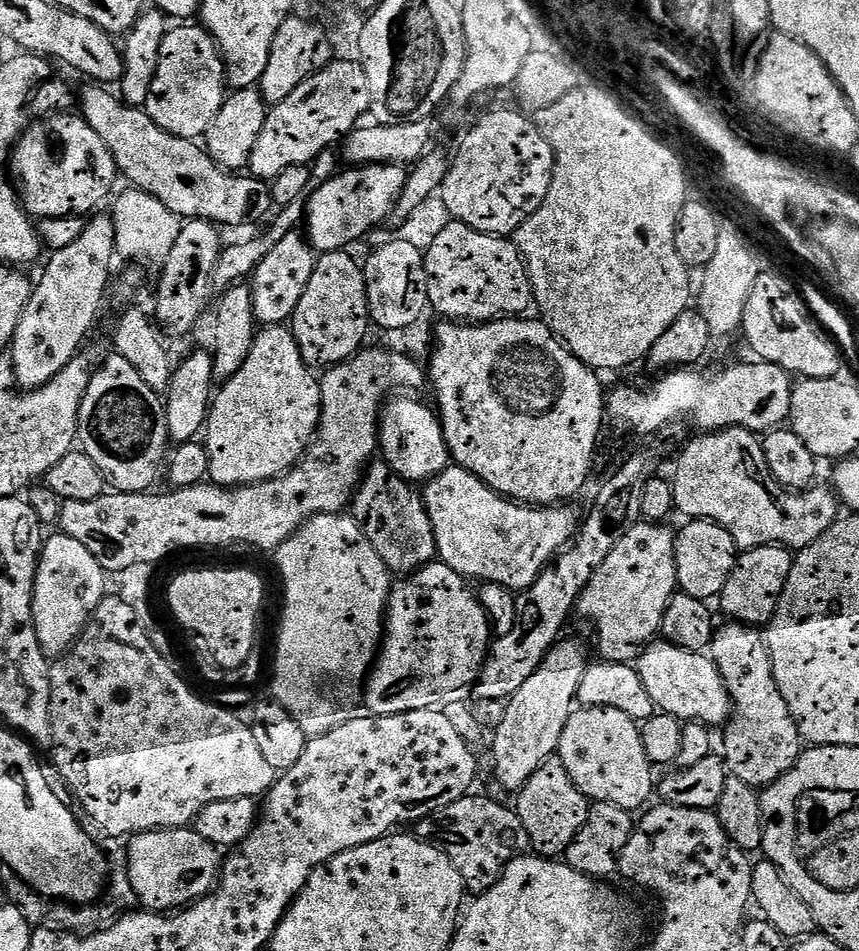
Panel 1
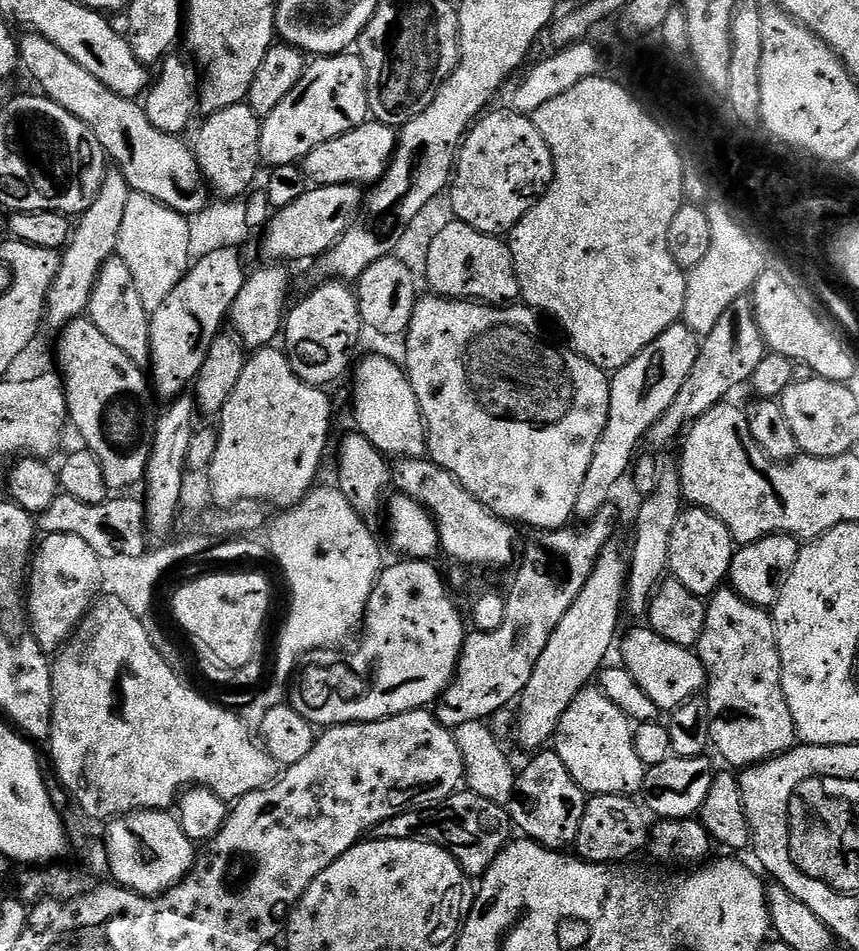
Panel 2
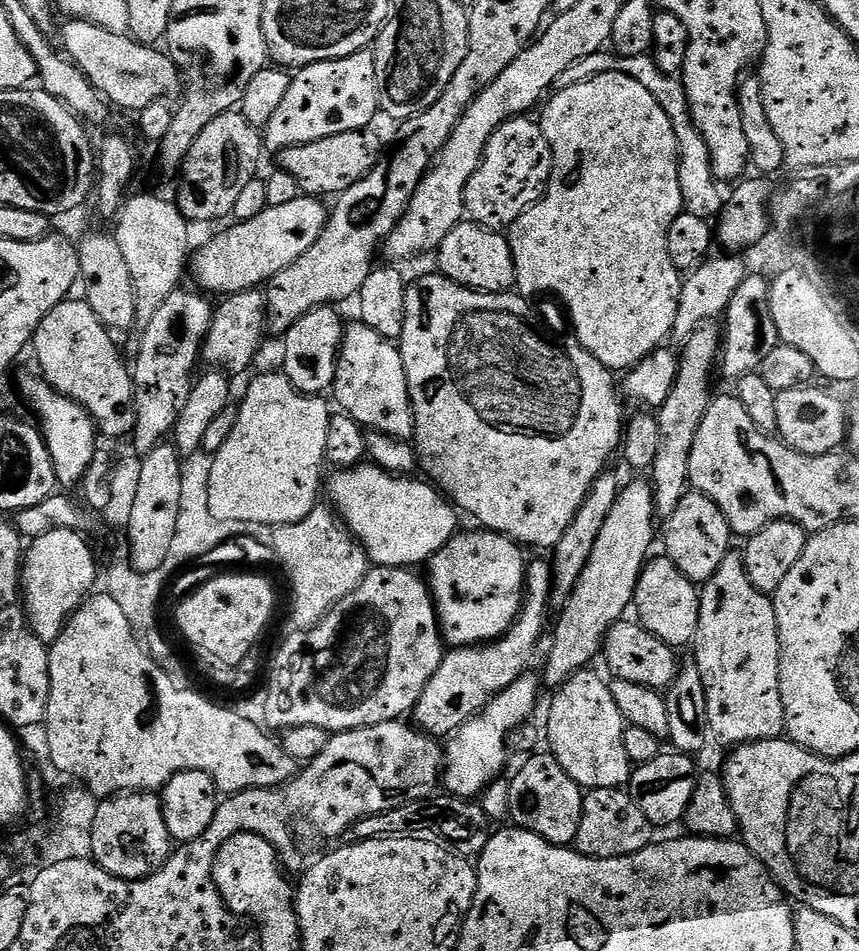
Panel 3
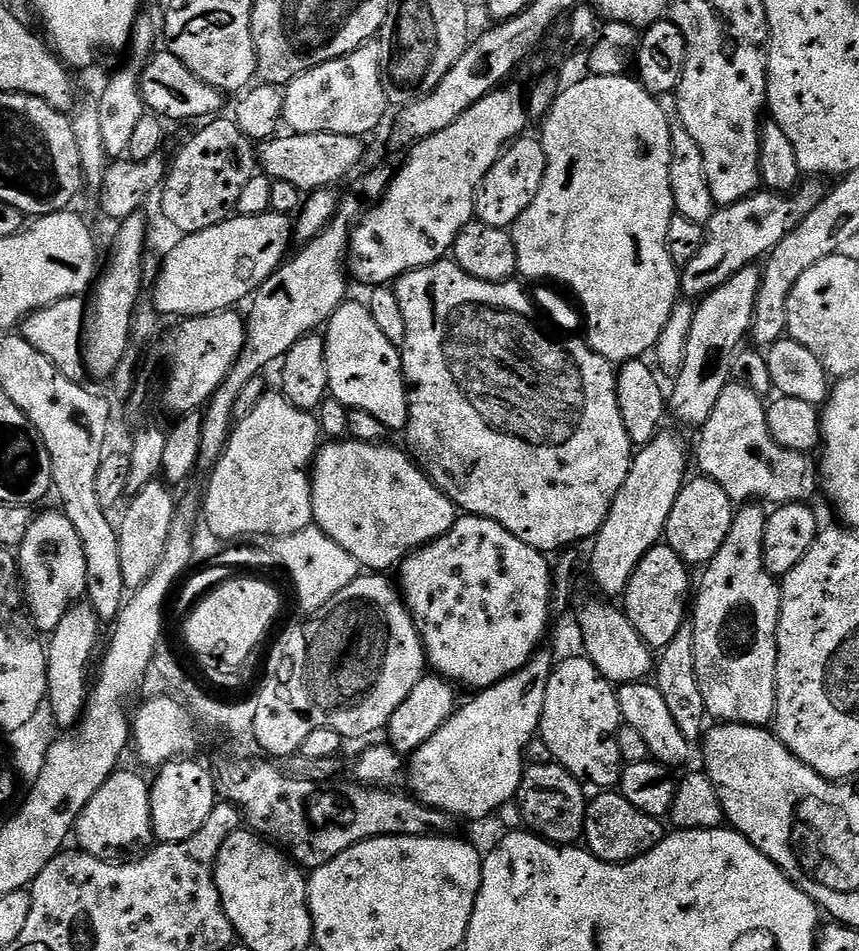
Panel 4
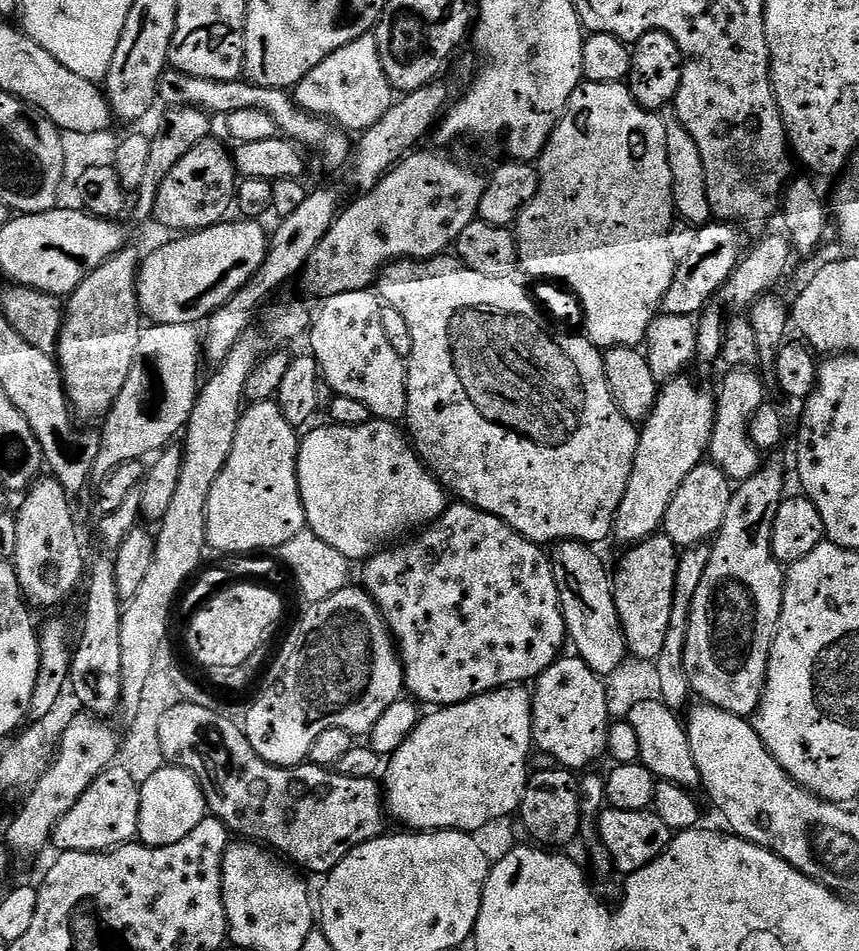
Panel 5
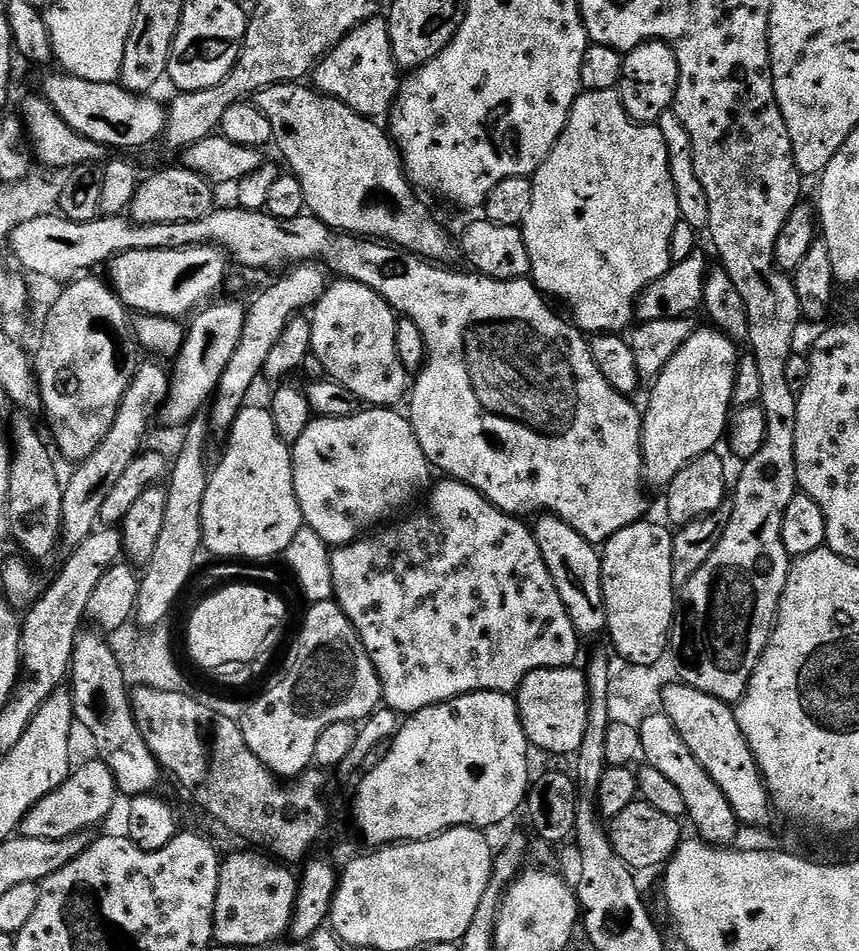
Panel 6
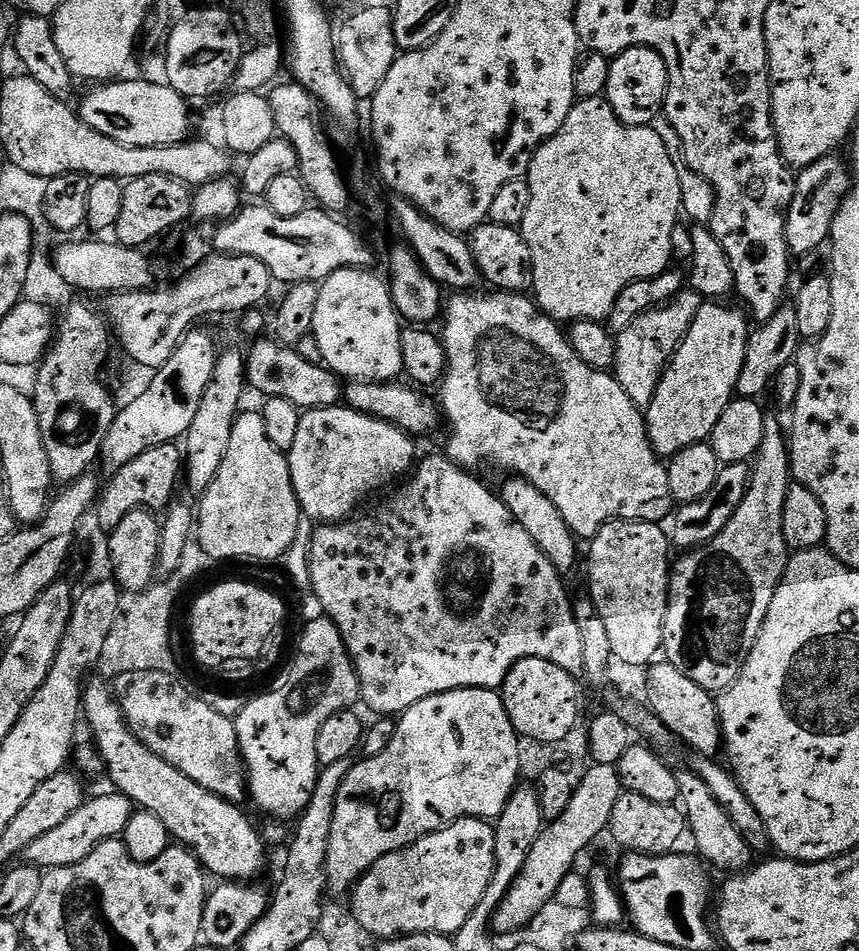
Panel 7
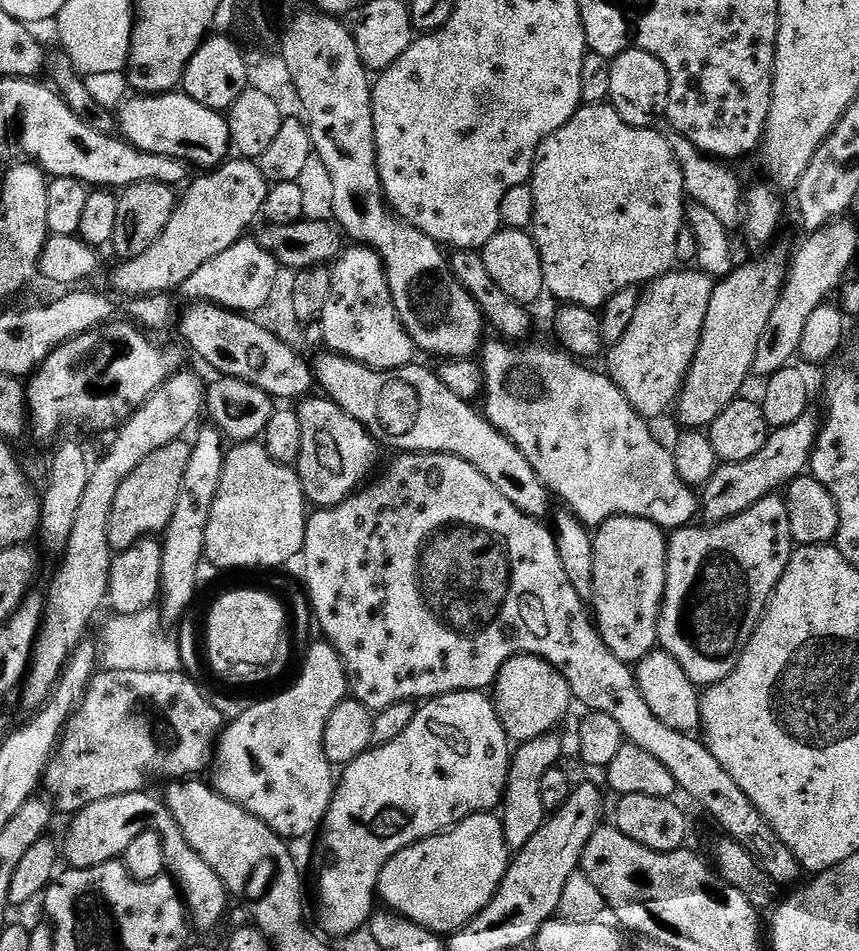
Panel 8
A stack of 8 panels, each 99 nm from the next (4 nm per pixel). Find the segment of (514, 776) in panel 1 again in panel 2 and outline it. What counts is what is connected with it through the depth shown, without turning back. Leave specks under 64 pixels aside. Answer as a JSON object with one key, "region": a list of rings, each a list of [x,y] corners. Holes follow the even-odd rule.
{"region":[[[609,546],[602,550],[602,554],[598,558],[598,562],[594,566],[592,571],[592,577],[586,582],[586,586],[582,586],[582,594],[578,594],[578,598],[574,598],[574,606],[570,606],[570,610],[566,610],[566,614],[562,614],[562,622],[558,622],[558,626],[554,626],[554,634],[550,634],[550,642],[546,642],[546,650],[542,650],[542,654],[538,658],[538,662],[534,666],[534,670],[530,674],[530,682],[526,682],[523,692],[518,697],[518,705],[520,704],[520,713],[516,716],[516,740],[524,748],[532,748],[531,750],[540,750],[545,747],[544,744],[555,737],[559,727],[562,714],[566,714],[566,710],[570,706],[570,702],[574,702],[574,698],[578,695],[582,689],[589,687],[597,679],[598,673],[601,668],[605,667],[606,661],[604,660],[608,656],[608,651],[613,651],[614,645],[618,640],[618,632],[616,636],[616,627],[620,624],[620,608],[622,607],[626,598],[625,590],[628,578],[628,562],[625,553],[615,552],[615,547]]]}

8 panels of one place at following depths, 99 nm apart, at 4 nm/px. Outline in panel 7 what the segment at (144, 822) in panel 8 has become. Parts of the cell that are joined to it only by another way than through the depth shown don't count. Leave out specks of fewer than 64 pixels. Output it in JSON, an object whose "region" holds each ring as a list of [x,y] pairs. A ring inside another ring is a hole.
{"region":[[[111,794],[100,796],[97,800],[89,799],[62,826],[56,826],[42,838],[29,846],[26,853],[27,863],[41,870],[65,868],[85,860],[91,852],[107,840],[115,840],[123,833],[134,813],[134,805],[127,796]]]}

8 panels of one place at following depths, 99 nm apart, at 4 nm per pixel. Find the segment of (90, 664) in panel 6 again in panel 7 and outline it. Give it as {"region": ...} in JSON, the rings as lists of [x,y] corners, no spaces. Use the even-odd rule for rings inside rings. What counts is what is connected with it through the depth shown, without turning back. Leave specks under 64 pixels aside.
{"region":[[[96,680],[87,685],[84,689],[84,706],[82,709],[83,719],[86,721],[86,728],[92,731],[95,747],[98,749],[106,769],[106,776],[112,779],[112,784],[117,793],[127,796],[137,809],[145,812],[152,812],[166,826],[169,837],[177,845],[191,848],[200,857],[200,863],[213,877],[221,876],[219,879],[224,882],[252,882],[264,868],[264,840],[260,832],[248,821],[246,813],[240,809],[239,803],[231,800],[223,800],[210,790],[202,790],[198,782],[186,778],[170,762],[158,758],[154,750],[150,750],[144,743],[132,733],[128,721],[124,719],[124,711],[120,708],[120,701],[111,683],[103,684]]]}

